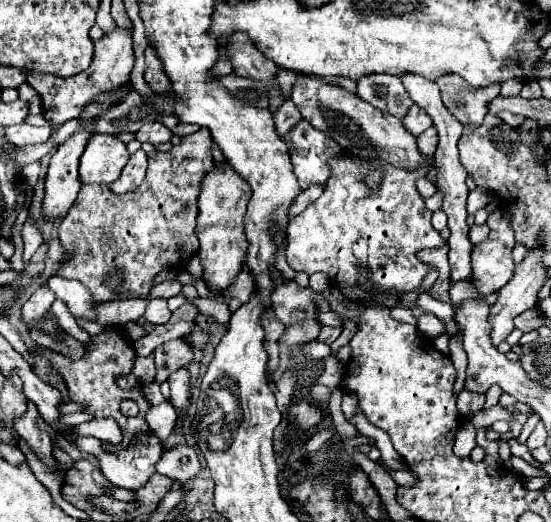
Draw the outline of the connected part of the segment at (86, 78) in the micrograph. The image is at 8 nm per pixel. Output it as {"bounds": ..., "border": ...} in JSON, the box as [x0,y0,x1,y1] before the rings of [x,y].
{"bounds":[27,25,134,127],"border":[[[116,25],[114,31],[104,33],[104,37],[94,43],[94,59],[84,73],[78,73],[68,79],[60,79],[49,73],[28,71],[27,82],[38,91],[44,105],[44,117],[52,123],[52,127],[78,117],[84,111],[86,103],[98,97],[100,93],[118,91],[128,83],[130,71],[134,67],[134,51],[132,51],[132,35],[130,35],[132,29],[134,27],[122,29]]]}

